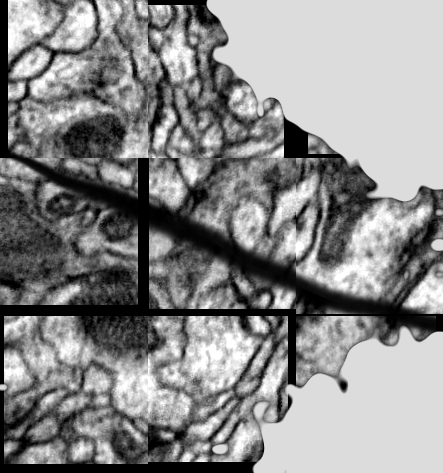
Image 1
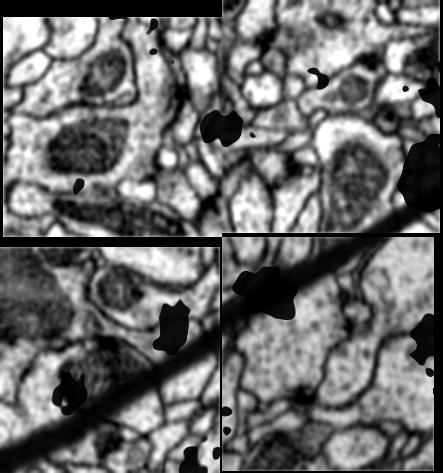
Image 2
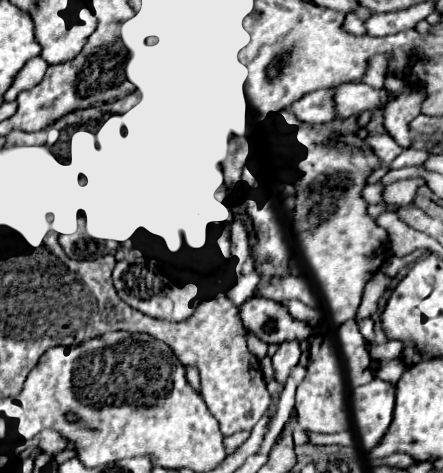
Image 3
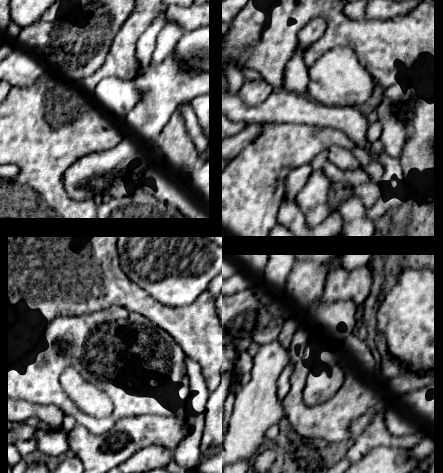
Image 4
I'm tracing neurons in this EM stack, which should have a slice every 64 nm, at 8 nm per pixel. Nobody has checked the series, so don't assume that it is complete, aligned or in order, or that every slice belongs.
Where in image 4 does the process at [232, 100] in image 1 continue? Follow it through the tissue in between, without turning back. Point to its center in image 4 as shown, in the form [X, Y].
[256, 93]

